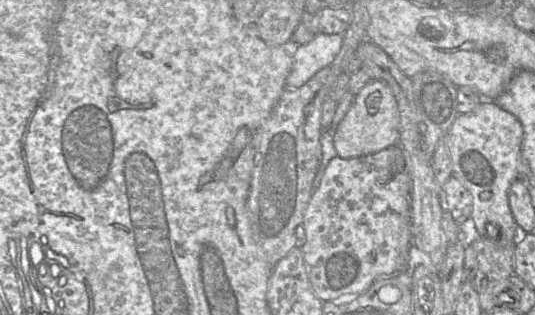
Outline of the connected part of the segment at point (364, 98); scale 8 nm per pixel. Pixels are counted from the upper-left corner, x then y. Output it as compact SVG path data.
M373 79L354 97L354 101L338 124L333 144L337 155L351 158L378 152L399 143L400 112L392 90L382 81Z

